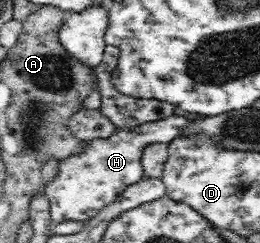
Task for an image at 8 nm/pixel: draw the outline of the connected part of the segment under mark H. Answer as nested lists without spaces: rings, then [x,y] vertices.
[[[170,116],[164,120],[145,122],[132,130],[116,130],[108,138],[96,138],[86,143],[79,154],[69,156],[58,163],[56,176],[43,183],[44,193],[49,200],[52,223],[65,221],[90,221],[102,208],[112,204],[130,184],[142,180],[145,172],[139,165],[144,150],[150,144],[170,144],[181,136],[190,122],[185,116]]]

